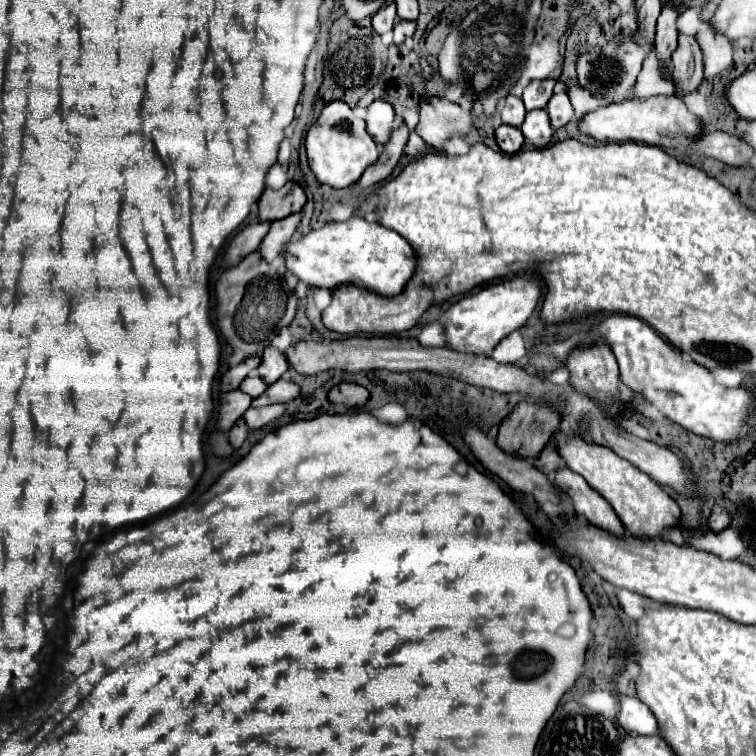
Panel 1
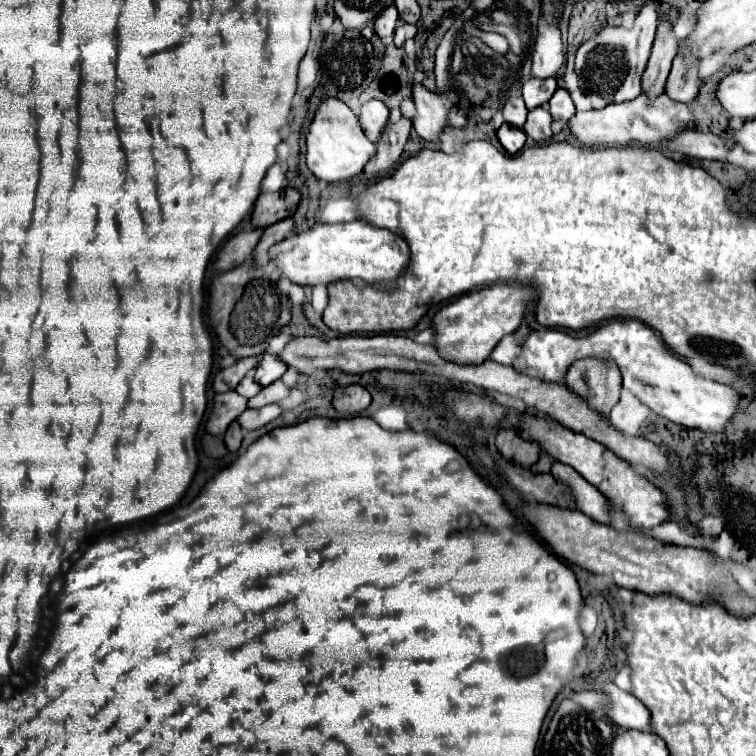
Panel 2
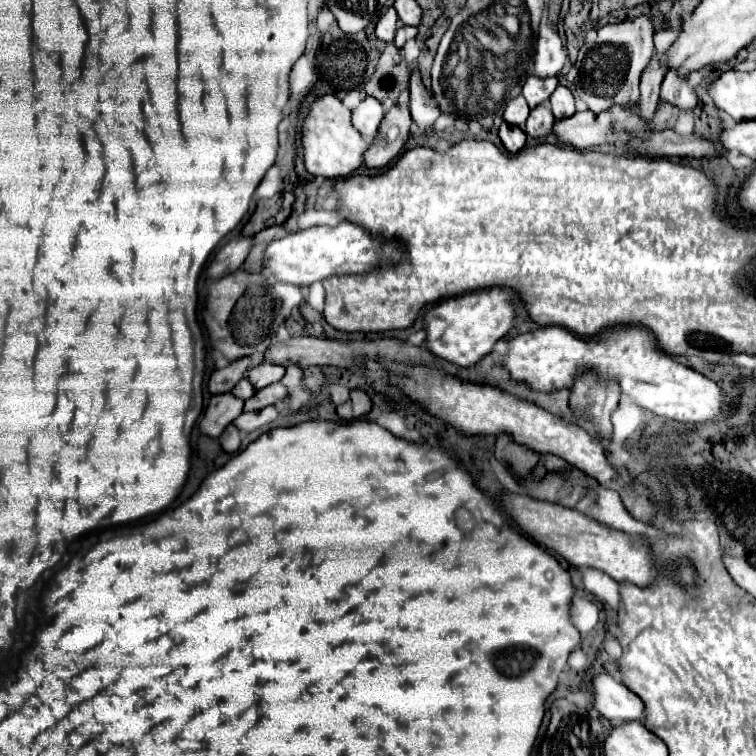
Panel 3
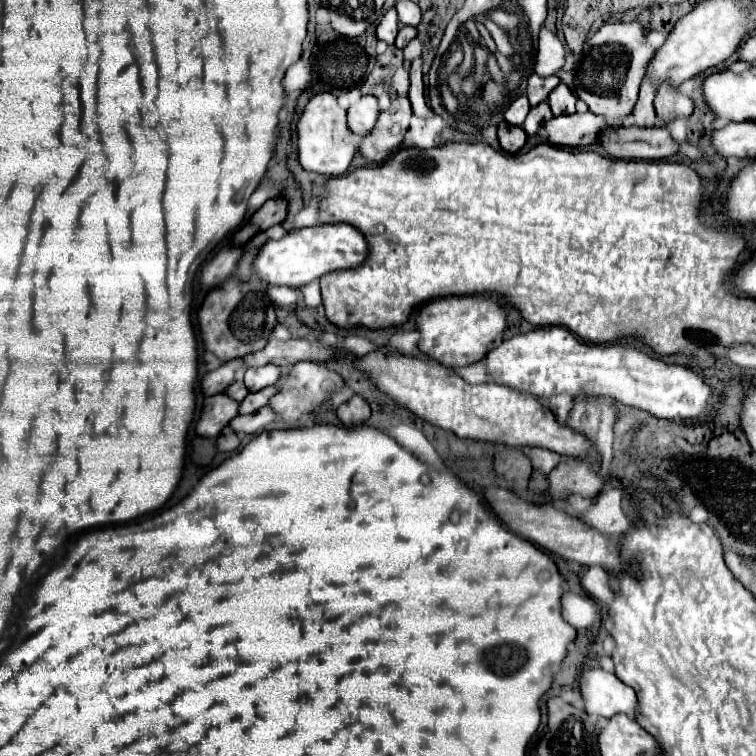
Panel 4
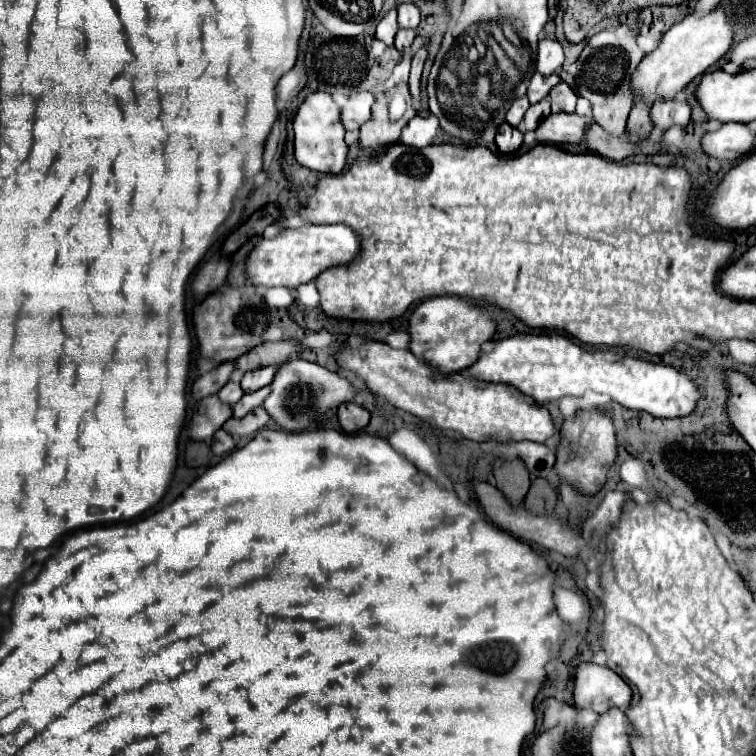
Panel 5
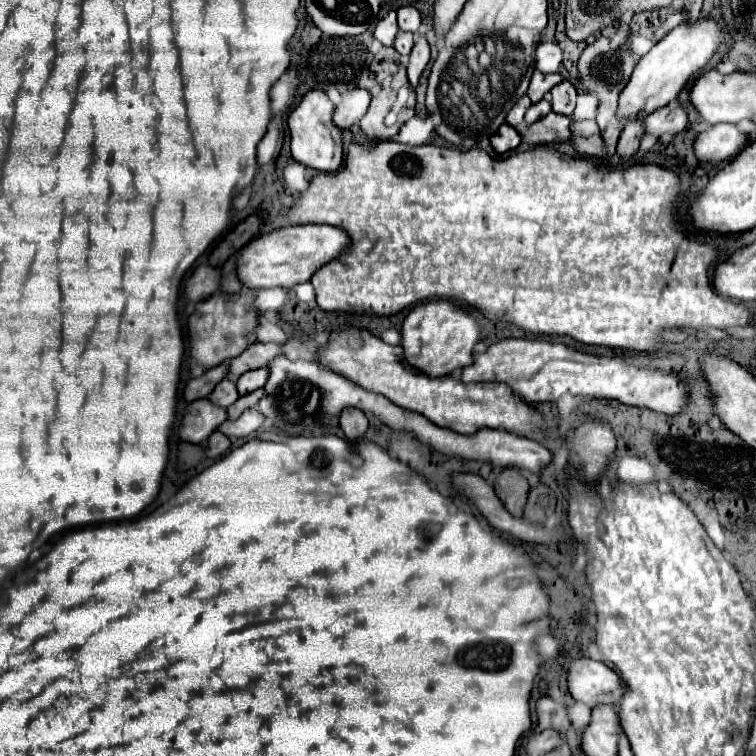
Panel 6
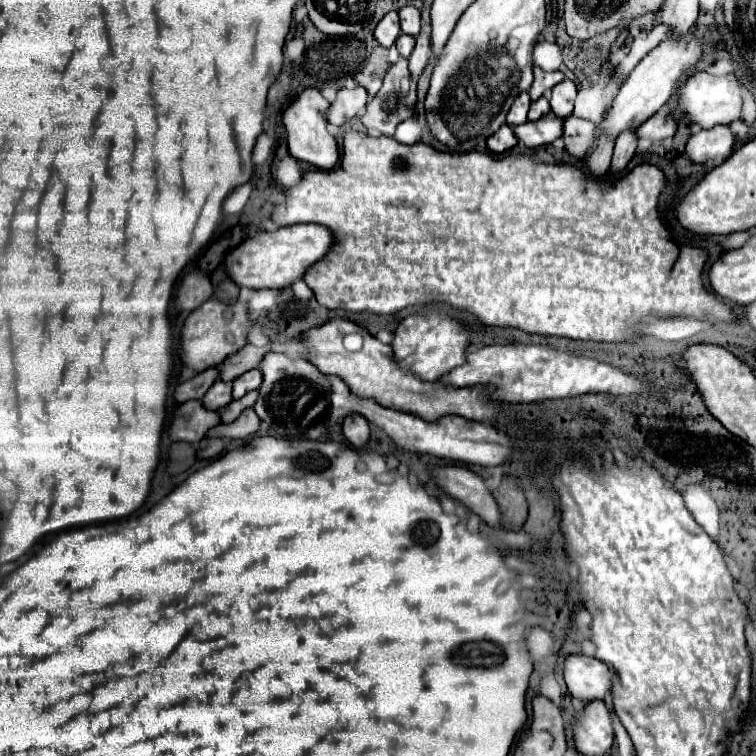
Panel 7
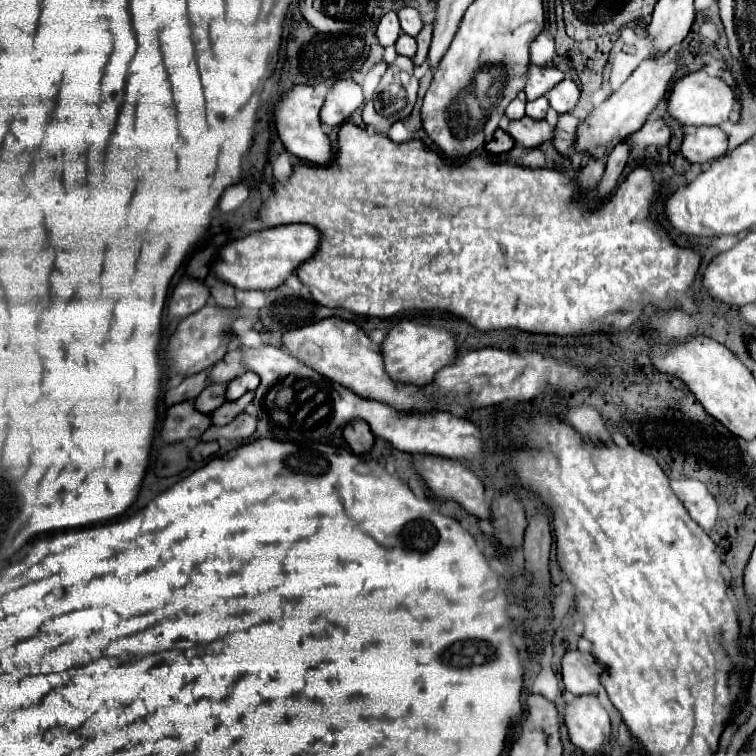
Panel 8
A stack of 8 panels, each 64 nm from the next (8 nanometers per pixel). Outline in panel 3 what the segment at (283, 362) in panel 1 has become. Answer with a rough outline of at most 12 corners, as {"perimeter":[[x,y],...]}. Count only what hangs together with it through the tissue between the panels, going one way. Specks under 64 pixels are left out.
{"perimeter":[[264,360],[250,370],[256,390],[284,376],[284,366]]}

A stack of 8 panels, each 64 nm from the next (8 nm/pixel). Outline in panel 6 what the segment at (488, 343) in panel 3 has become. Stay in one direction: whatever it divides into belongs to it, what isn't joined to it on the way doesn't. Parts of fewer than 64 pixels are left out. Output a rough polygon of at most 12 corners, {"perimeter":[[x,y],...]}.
{"perimeter":[[448,300],[402,324],[414,368],[446,376],[474,360],[478,320]]}

